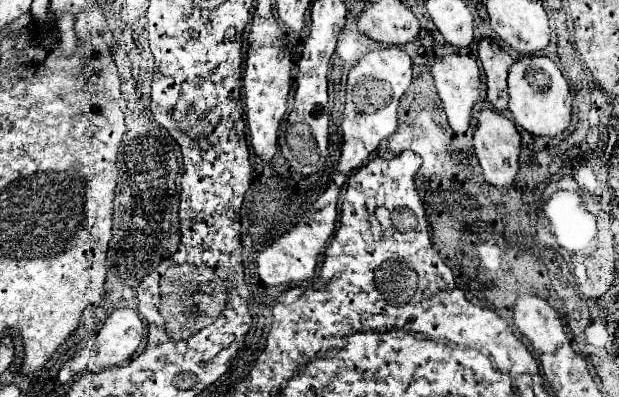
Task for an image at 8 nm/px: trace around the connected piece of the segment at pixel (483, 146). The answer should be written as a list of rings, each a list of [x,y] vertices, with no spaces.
[[[482,108],[478,112],[478,126],[474,132],[474,152],[476,158],[484,170],[486,182],[492,186],[510,186],[514,184],[516,172],[518,172],[518,154],[520,154],[520,134],[512,120],[508,120],[504,114],[498,114],[494,110]]]

